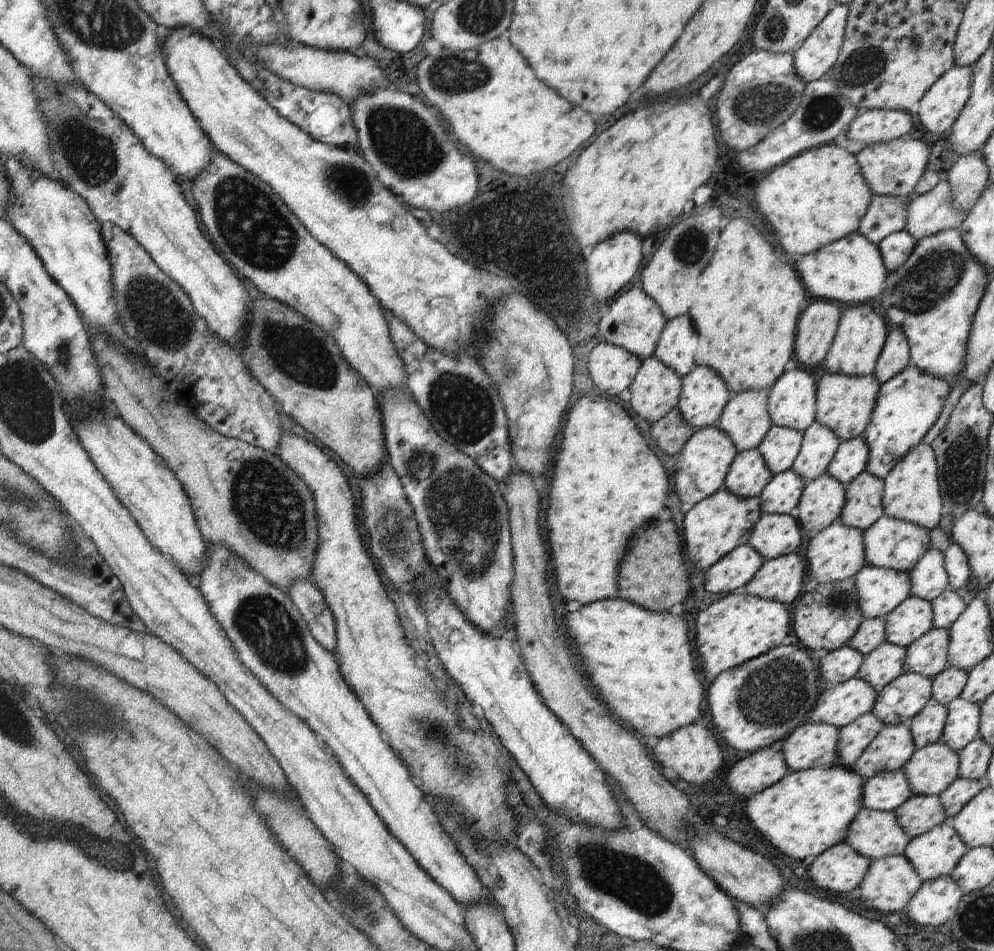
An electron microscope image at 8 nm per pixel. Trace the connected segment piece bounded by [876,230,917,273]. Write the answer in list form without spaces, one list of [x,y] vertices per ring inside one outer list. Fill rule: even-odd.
[[[902,230],[885,236],[884,240],[876,245],[888,273],[894,272],[903,265],[903,262],[912,252],[916,241],[906,230]]]

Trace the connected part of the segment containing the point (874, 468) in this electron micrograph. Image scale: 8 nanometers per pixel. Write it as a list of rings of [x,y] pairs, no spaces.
[[[911,364],[888,382],[881,384],[870,422],[860,436],[869,448],[866,471],[876,478],[886,478],[894,465],[920,444],[920,440],[938,420],[951,390],[952,380],[933,377]]]

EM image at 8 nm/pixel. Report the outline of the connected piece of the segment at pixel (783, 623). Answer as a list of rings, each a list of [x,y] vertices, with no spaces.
[[[742,591],[728,593],[710,604],[706,610],[700,610],[695,624],[695,644],[702,657],[703,677],[717,677],[725,670],[767,653],[780,646],[784,636],[792,633],[790,616],[784,604]]]

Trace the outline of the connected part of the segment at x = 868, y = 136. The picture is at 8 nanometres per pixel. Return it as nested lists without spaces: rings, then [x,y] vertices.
[[[868,109],[860,111],[844,136],[850,142],[871,145],[904,138],[912,130],[915,113],[906,111]]]

